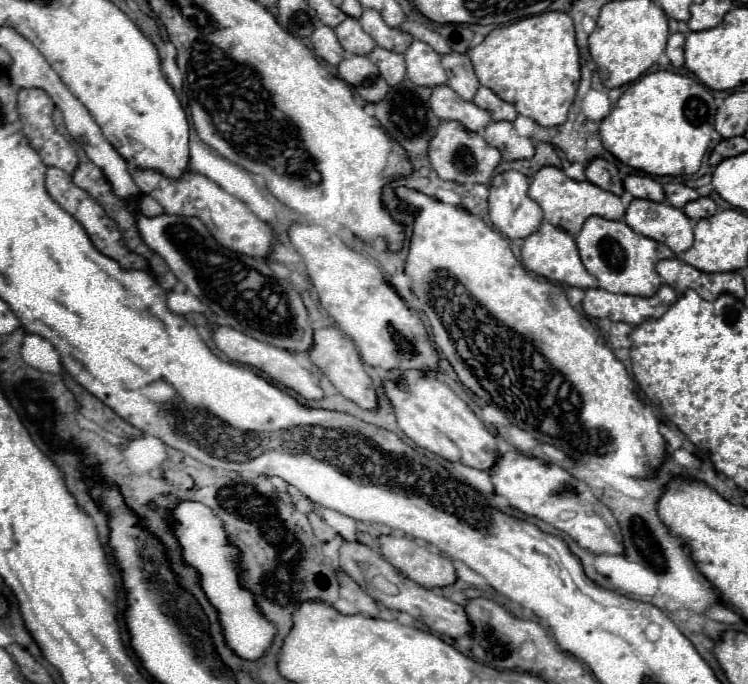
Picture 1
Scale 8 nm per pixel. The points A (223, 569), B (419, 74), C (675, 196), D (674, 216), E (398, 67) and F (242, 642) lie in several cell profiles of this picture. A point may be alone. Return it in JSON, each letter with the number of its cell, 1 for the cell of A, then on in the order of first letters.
{"A":1,"B":2,"C":3,"D":4,"E":5,"F":1}

